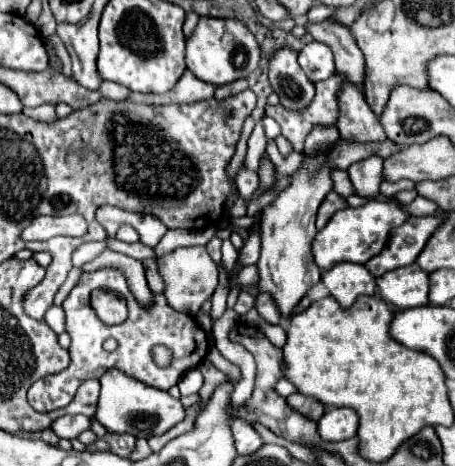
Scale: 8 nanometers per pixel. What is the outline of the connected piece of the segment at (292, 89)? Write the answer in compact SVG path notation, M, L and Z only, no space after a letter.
M281 48L269 62L269 82L273 90L279 94L281 106L289 110L305 110L313 96L315 86L313 82L301 72L297 62L297 52L291 48Z

